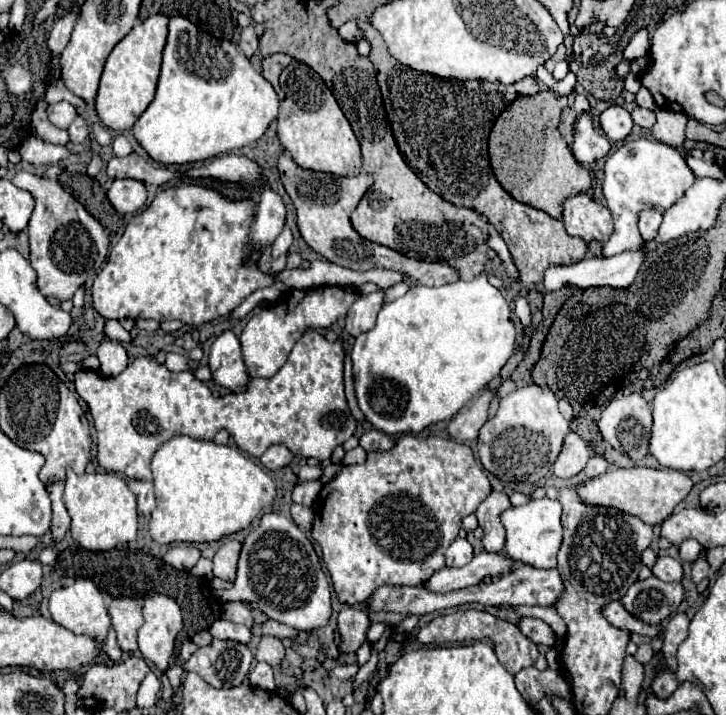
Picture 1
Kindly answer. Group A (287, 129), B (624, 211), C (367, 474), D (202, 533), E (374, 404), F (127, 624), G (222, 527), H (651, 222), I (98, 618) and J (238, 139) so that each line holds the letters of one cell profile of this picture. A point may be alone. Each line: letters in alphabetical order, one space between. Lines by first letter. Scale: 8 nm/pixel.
A
B
C
D G
E
F
H
I
J

